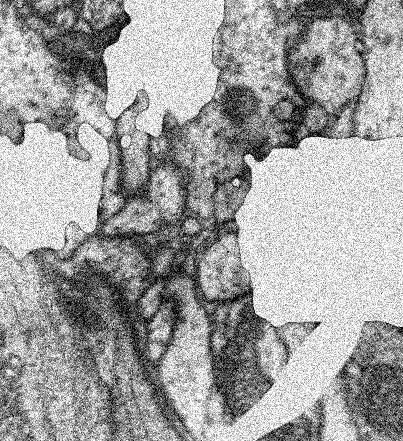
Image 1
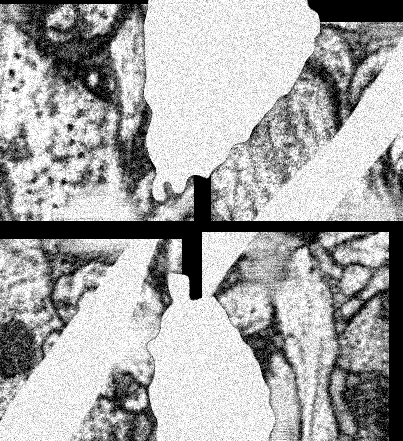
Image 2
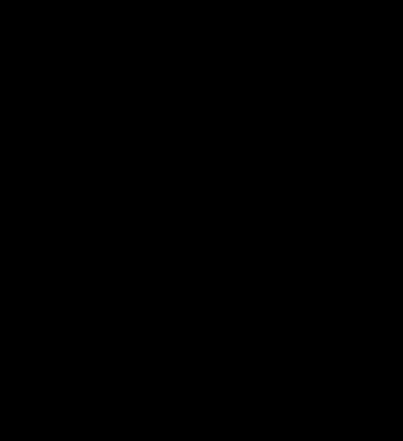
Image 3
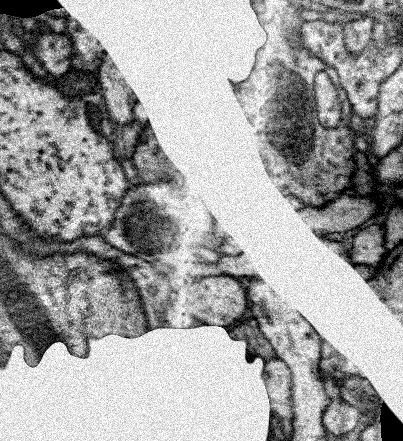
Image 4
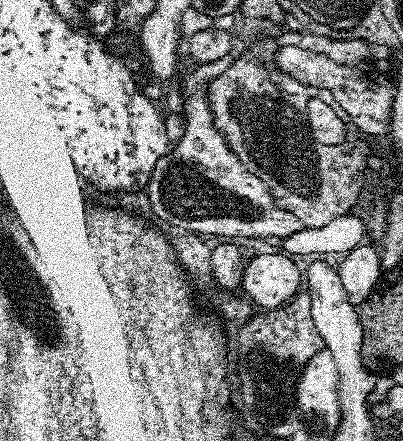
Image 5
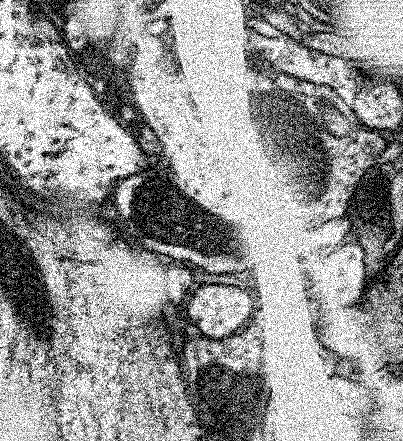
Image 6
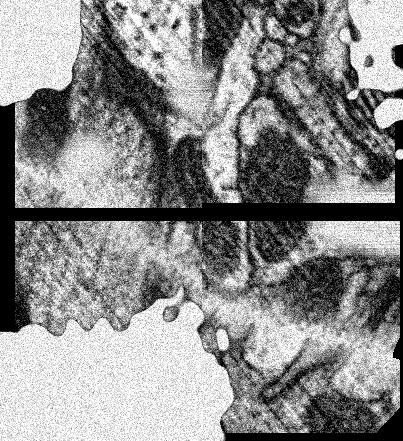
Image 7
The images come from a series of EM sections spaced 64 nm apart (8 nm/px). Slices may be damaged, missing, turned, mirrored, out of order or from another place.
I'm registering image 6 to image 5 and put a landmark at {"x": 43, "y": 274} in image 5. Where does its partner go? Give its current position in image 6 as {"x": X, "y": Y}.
{"x": 48, "y": 280}

